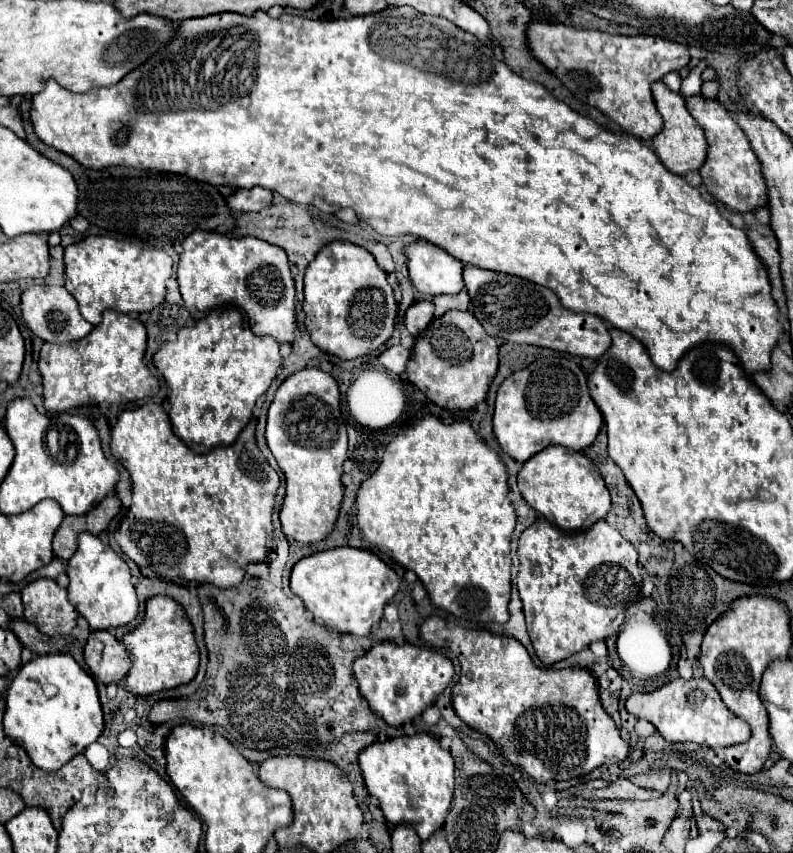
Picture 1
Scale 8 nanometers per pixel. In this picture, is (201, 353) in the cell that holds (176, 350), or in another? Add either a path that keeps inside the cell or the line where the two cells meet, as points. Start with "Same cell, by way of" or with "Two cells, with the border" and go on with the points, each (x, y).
Same cell, by way of (182, 351)

